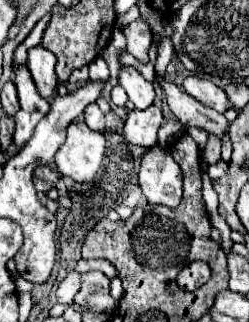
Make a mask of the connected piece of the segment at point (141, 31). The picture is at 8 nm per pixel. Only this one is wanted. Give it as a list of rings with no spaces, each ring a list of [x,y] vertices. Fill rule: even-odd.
[[[139,18],[135,22],[131,22],[127,28],[123,28],[125,36],[127,36],[127,50],[143,64],[149,62],[149,46],[151,46],[151,28],[149,24]]]

